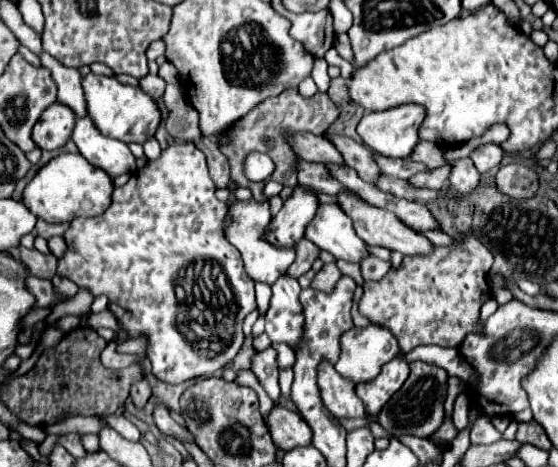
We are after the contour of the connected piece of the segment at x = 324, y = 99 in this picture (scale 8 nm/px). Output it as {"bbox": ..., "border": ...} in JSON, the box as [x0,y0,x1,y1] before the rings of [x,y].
{"bbox":[219,89,339,199],"border":[[[285,89],[277,97],[261,101],[255,109],[251,109],[251,113],[247,113],[247,117],[241,117],[221,137],[219,149],[229,159],[231,179],[237,185],[249,187],[253,191],[255,199],[263,199],[263,195],[261,195],[263,183],[251,183],[243,175],[243,159],[245,159],[245,155],[249,151],[263,151],[275,163],[275,171],[273,171],[271,179],[279,181],[283,187],[295,187],[297,185],[295,161],[299,161],[299,155],[295,153],[295,149],[291,149],[291,145],[287,141],[287,131],[291,131],[291,133],[307,133],[309,131],[313,135],[325,135],[329,131],[329,127],[337,119],[339,119],[339,109],[335,109],[335,103],[325,93],[315,93],[311,99],[303,99],[297,89]]]}

